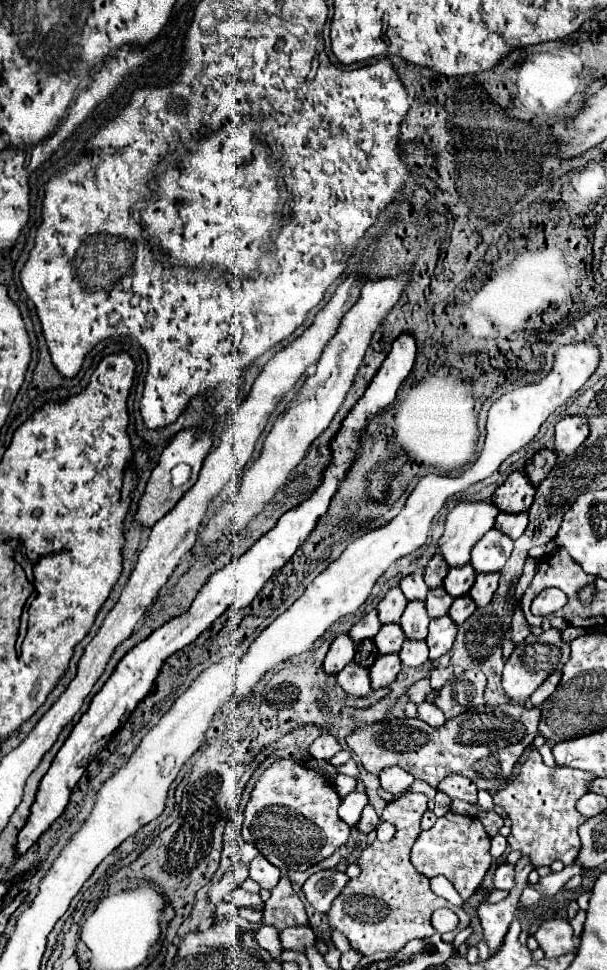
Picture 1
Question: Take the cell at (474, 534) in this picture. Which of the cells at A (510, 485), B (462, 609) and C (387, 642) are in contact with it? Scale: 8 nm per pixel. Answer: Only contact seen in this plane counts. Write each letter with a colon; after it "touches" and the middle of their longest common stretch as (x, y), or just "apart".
A: touches (494, 504)
B: apart
C: apart

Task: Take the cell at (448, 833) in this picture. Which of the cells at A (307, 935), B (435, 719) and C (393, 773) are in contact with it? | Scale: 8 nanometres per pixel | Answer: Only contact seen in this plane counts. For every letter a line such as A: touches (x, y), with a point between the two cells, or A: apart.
A: apart
B: apart
C: apart

